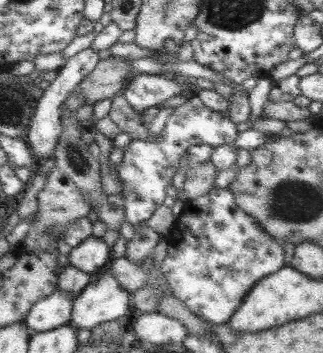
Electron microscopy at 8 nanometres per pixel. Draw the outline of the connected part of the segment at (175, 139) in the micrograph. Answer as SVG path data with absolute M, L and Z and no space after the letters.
M194 94L187 102L173 109L164 126L161 137L154 141L148 139L132 139L124 148L123 159L115 165L117 178L123 189L126 220L133 225L134 235L127 244L125 257L133 263L143 264L145 259L153 254L153 248L163 237L147 225L153 211L163 204L167 185L179 170L181 157L186 155L191 145L209 144L213 149L221 145L232 144L236 140L241 127L233 124L233 120L224 117L220 112L213 111L205 106L199 97Z

